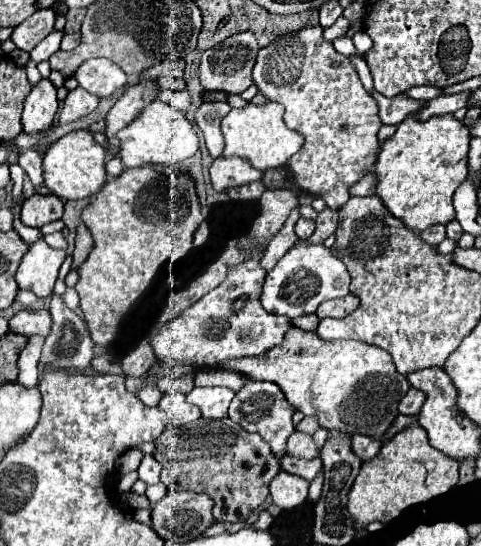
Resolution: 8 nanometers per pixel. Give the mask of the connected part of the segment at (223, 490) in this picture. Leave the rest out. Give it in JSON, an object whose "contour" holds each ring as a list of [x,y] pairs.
{"contour":[[[199,418],[189,426],[171,426],[155,442],[153,458],[161,462],[161,482],[173,490],[203,492],[213,500],[217,522],[243,522],[269,496],[269,482],[281,470],[277,458],[259,434],[237,426],[231,418]]]}

